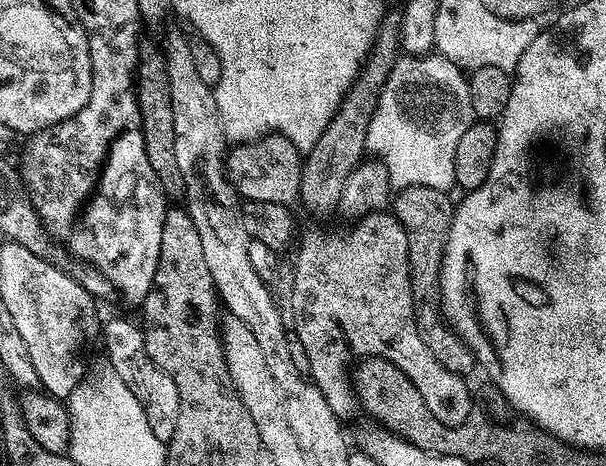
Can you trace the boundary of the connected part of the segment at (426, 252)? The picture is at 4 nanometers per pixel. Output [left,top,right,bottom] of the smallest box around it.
[391,186,475,376]

